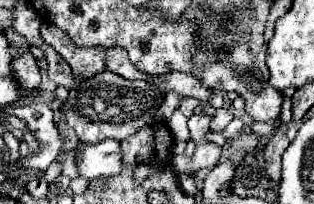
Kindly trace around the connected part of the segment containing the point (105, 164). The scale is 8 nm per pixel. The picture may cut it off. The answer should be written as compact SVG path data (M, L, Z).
M105 140L95 146L79 144L77 154L83 154L83 160L77 162L79 174L83 178L103 178L103 176L115 176L123 170L121 160L121 142L119 140Z

